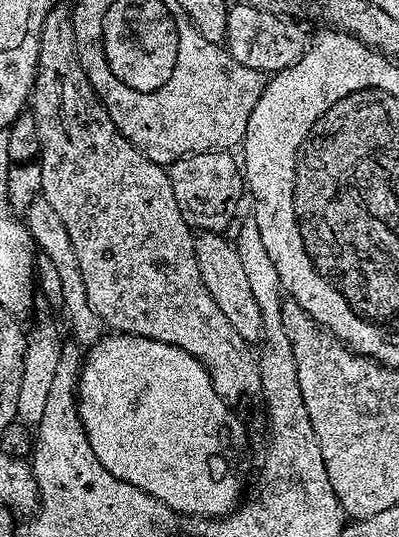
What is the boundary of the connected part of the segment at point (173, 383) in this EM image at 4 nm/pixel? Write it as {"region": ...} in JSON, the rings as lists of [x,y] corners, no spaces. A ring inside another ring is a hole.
{"region":[[[109,333],[92,344],[88,351],[81,364],[81,374],[77,376],[77,412],[81,418],[81,426],[84,427],[87,437],[91,441],[91,453],[95,453],[95,457],[99,457],[99,465],[103,465],[103,469],[107,469],[107,473],[119,477],[119,481],[127,481],[131,485],[143,489],[143,493],[160,500],[178,516],[220,517],[228,515],[230,511],[234,510],[242,498],[241,458],[245,455],[245,427],[241,424],[239,416],[229,415],[230,404],[226,400],[211,401],[213,382],[205,366],[202,363],[195,365],[197,358],[191,353],[187,353],[182,347],[167,345],[163,341],[155,341],[138,335]]]}

